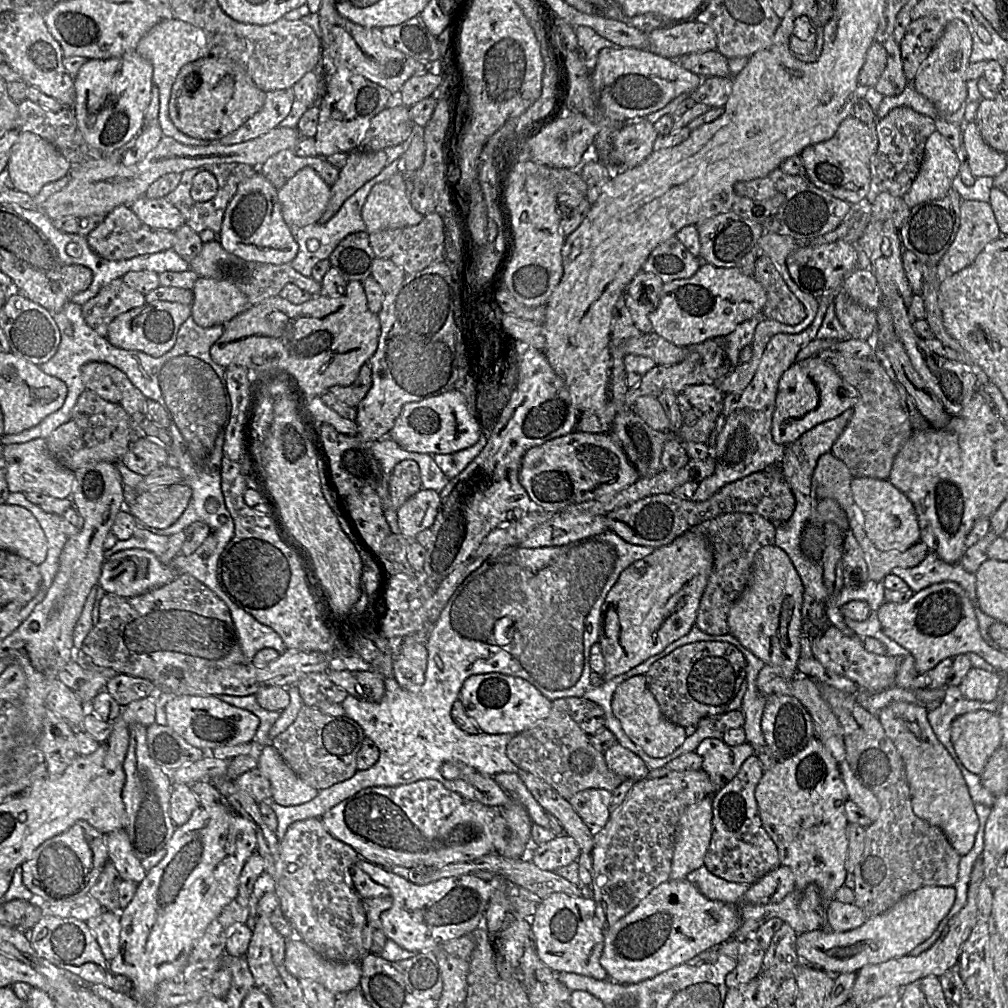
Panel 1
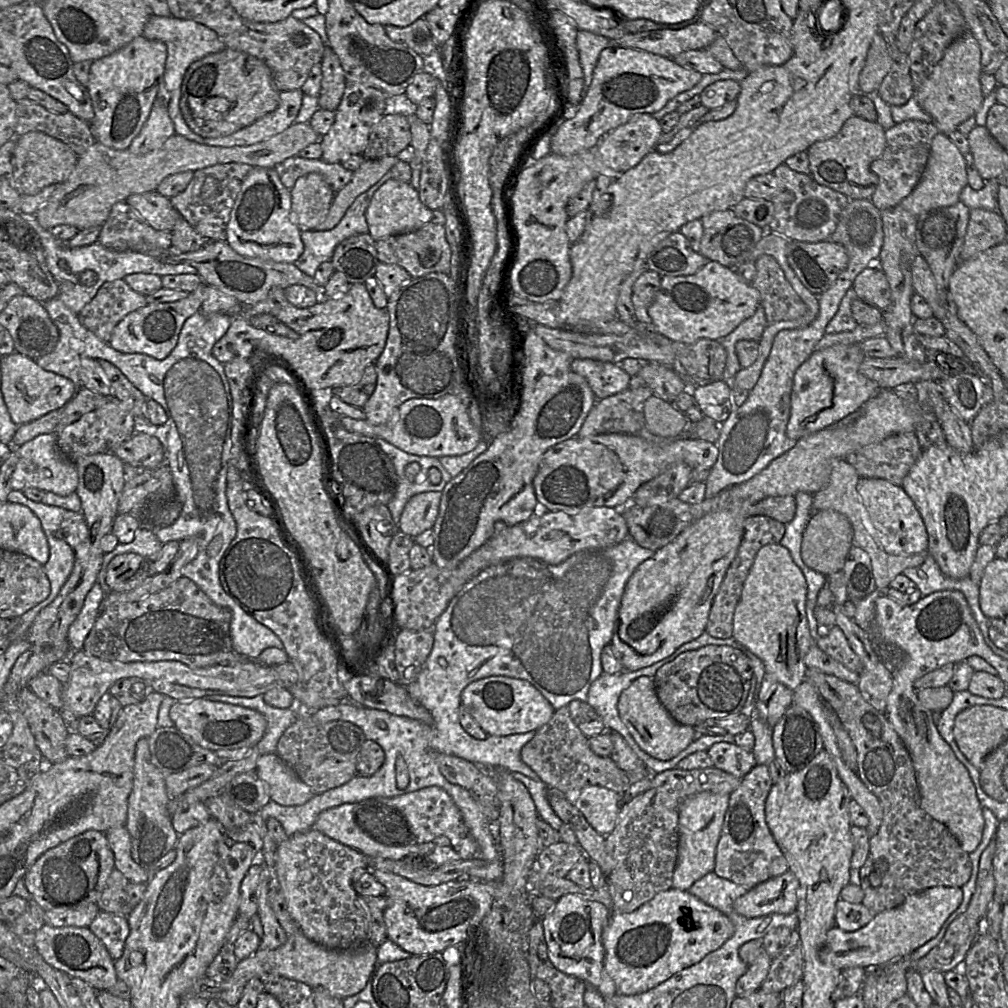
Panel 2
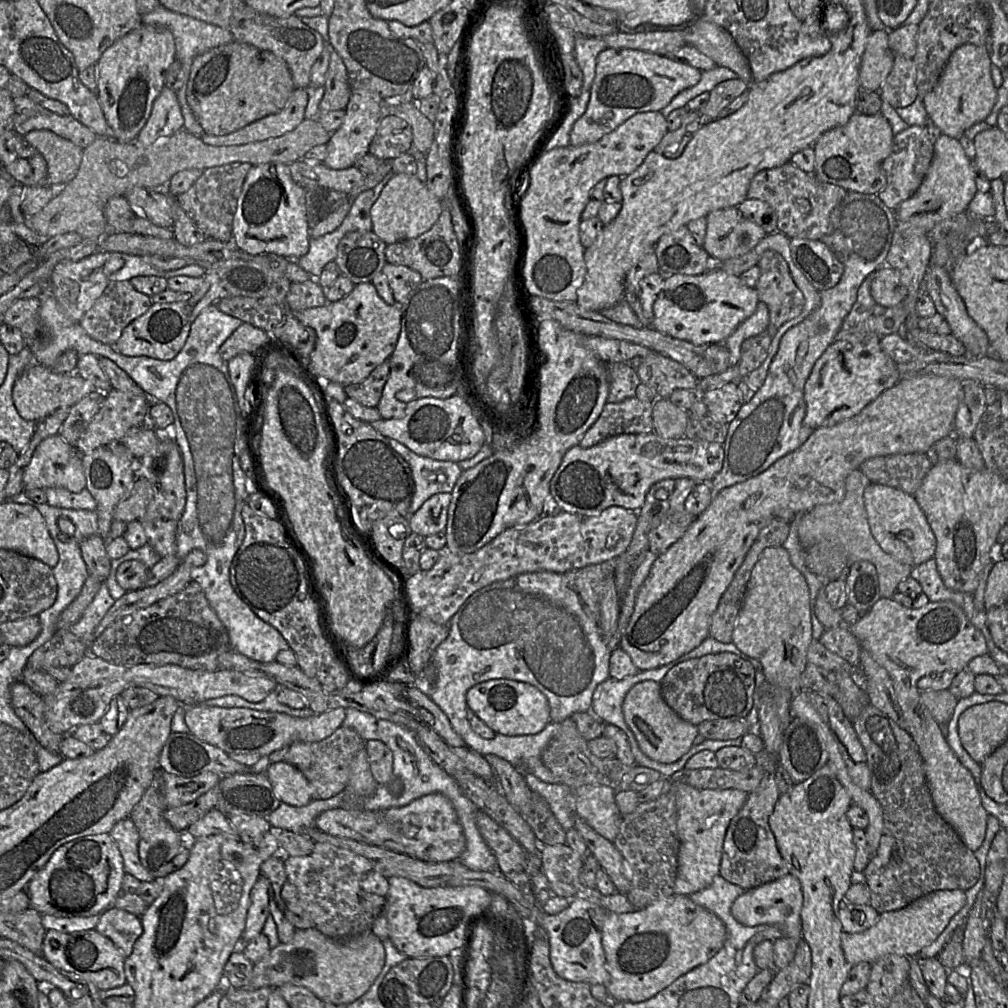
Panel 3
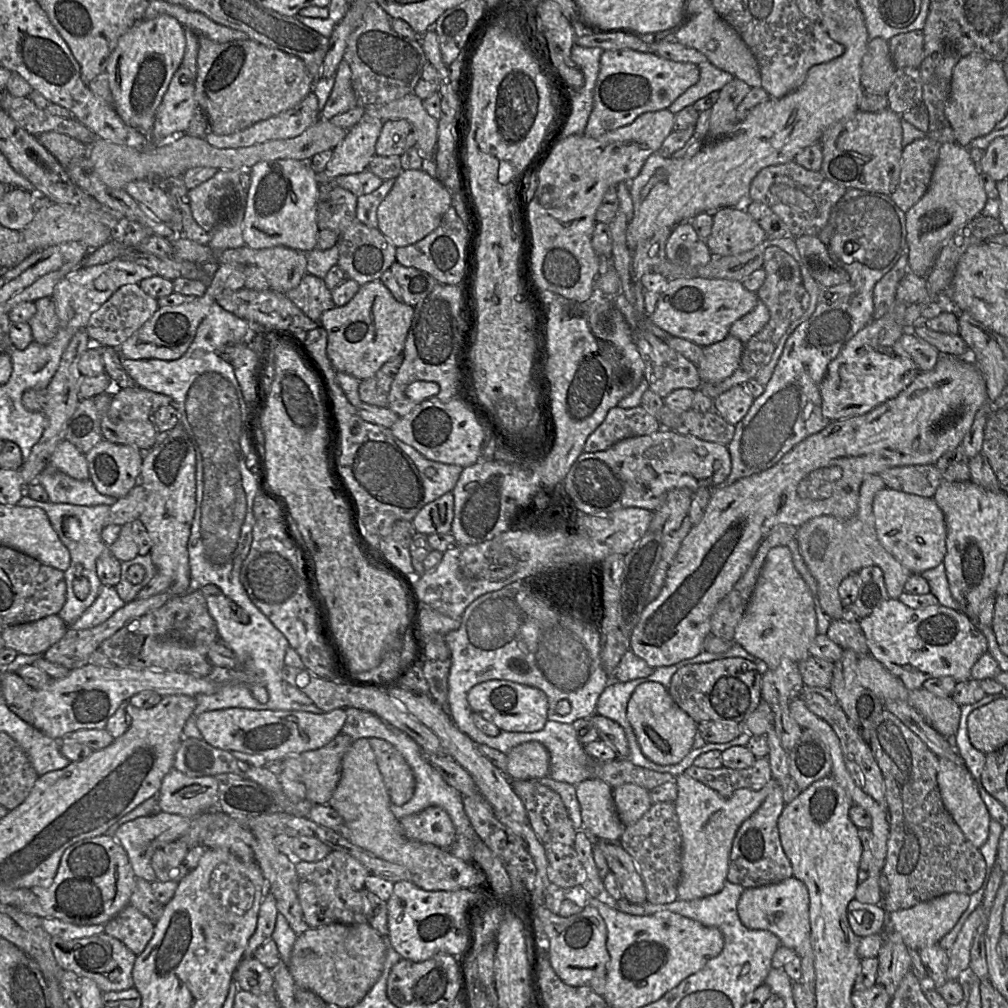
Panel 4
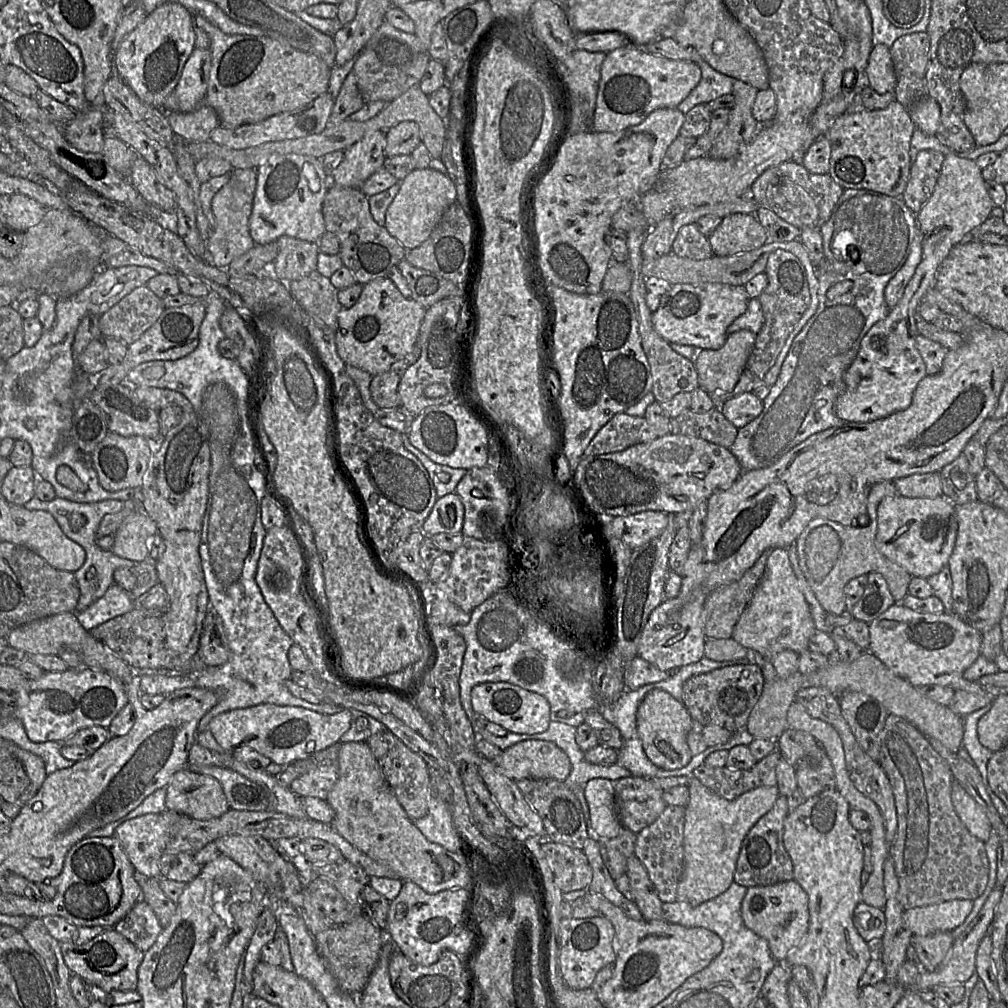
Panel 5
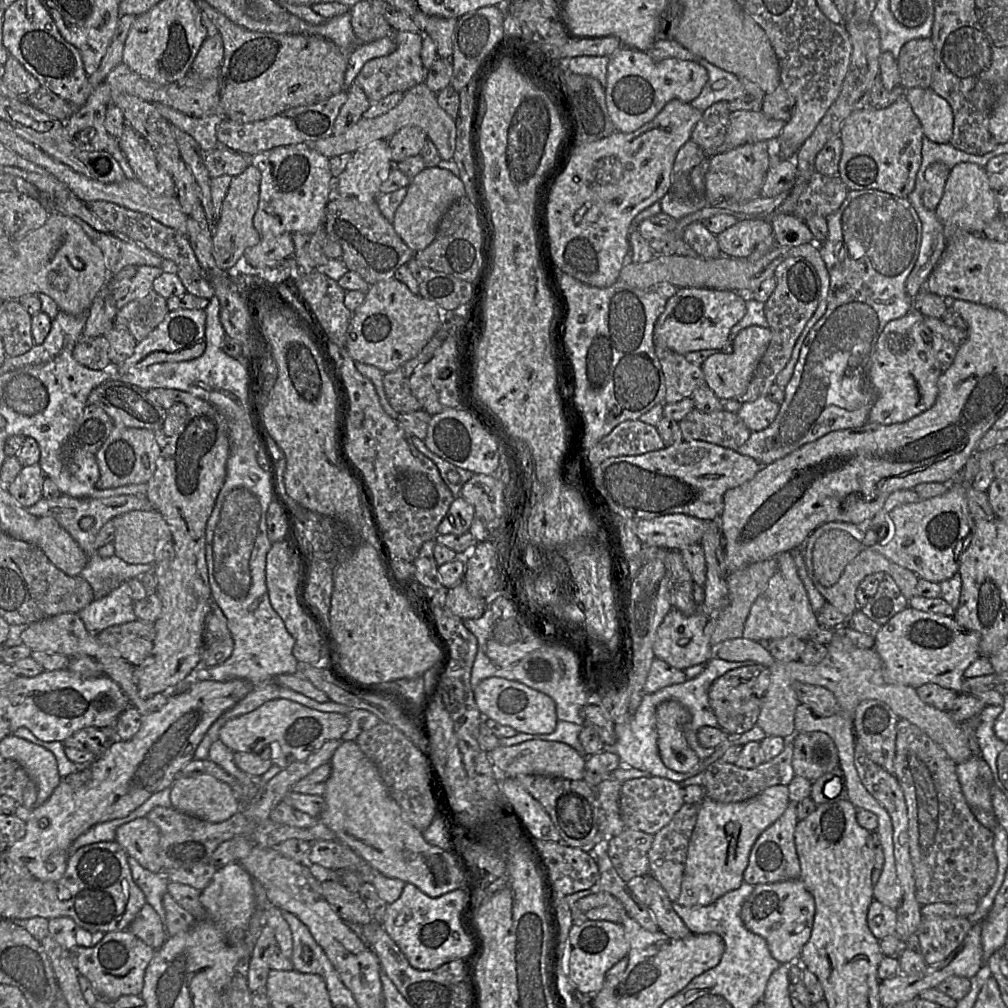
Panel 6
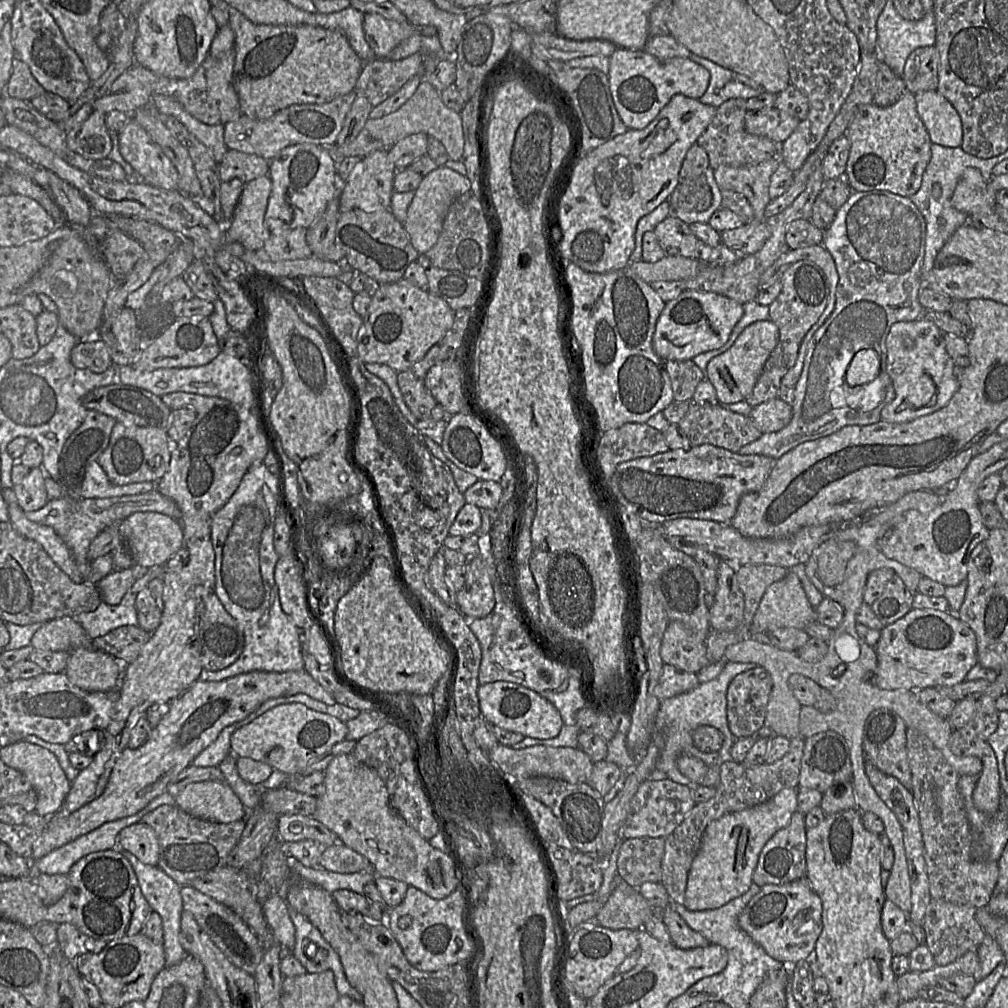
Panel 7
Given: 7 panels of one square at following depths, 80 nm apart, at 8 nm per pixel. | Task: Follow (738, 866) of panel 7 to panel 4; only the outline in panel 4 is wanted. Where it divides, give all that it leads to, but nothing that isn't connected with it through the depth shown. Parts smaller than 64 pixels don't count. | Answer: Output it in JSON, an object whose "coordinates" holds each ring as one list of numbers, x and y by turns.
{"coordinates":[[685,774,676,776,675,783,677,785,678,795,677,795,677,799,674,802,674,806,676,809,679,827,680,827,680,831,681,831,681,838,682,838,681,876,680,876,679,883,677,885,677,899,694,900,694,899,699,899,699,898,703,898,706,896,716,894,722,890,722,888,724,886,724,882,727,880,727,872,728,872,728,867,729,867,729,856,730,856,730,852,731,852,731,848,732,848,732,843,733,843,733,840,735,838,735,835,736,835,739,827,747,818,749,818,761,806,761,804,766,799,766,797,770,794,770,792,773,790,773,788,778,783,772,778,772,780,760,790,755,791,755,790,751,790,751,789,747,789,747,788,741,788,741,789,734,791,732,796,729,798,722,797,715,790,711,789,710,787,704,785,703,783,699,782,698,780,695,780]]}

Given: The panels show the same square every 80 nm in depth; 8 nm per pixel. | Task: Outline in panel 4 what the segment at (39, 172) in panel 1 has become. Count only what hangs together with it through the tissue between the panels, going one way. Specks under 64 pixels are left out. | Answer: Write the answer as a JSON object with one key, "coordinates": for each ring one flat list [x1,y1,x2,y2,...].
{"coordinates":[[55,131,40,133,37,139,65,168,72,161,86,156,88,152,83,143]]}

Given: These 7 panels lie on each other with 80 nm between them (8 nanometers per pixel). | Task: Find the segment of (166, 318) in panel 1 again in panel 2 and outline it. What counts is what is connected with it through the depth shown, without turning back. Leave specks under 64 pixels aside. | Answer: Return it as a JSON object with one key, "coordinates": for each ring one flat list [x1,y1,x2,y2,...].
{"coordinates":[[202,282,185,299,147,304,129,313,115,326,108,343,123,353,141,353,158,360,165,359,177,345,185,321,200,310,207,297,207,286]]}

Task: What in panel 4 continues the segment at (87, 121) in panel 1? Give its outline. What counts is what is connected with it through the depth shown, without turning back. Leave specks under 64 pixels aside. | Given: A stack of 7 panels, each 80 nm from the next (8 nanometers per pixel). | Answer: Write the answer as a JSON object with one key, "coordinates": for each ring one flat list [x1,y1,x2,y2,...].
{"coordinates":[[166,14,136,22,119,38,104,72,108,76,112,105,125,124,149,136,155,112,181,66,186,44,186,29]]}

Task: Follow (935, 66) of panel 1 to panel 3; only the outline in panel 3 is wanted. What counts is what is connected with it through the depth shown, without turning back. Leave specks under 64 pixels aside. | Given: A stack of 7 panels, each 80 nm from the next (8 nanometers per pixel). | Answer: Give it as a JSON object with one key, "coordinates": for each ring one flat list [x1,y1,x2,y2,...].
{"coordinates":[[963,44,955,49,934,88,922,98,929,121,943,134,955,139,962,137,971,126,984,122,998,96,991,69,991,56,985,47]]}

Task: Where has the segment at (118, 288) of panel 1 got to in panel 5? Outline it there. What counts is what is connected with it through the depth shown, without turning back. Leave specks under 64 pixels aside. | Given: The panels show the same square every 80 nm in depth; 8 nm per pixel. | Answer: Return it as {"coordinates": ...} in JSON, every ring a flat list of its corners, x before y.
{"coordinates":[[146,285,138,287,100,316,101,337,114,337,130,345,157,321,164,310,163,299]]}

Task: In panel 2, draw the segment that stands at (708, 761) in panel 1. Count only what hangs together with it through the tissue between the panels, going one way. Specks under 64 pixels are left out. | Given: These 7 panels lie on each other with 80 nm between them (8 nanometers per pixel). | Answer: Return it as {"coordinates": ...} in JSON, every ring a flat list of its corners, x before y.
{"coordinates":[[727,742,713,744,707,753,713,761,713,767,743,778,755,765,752,751,747,751]]}

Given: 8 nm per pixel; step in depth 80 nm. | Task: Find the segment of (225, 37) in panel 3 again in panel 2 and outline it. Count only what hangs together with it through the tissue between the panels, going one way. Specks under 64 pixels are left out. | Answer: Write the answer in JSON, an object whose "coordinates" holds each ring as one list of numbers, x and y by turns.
{"coordinates":[[151,15,141,34,149,40,158,40,165,43,167,47,167,59,162,76,163,83,170,97,168,112,175,127,175,134,183,136,188,140,205,144,203,137,195,134,186,124,179,108,181,98,181,85,188,67,195,61,213,53,225,49,225,44,219,39,217,33,192,20,179,19,173,16,154,16]]}

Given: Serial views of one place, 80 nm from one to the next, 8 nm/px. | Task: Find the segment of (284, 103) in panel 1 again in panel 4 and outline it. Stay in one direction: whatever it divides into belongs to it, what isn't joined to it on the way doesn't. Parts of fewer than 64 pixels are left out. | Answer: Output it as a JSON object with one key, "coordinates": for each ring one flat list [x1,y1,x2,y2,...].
{"coordinates":[[311,92,298,105,274,117,259,121,230,135,207,132,204,139,210,145,221,149,249,147,269,141,295,138,319,119,318,100]]}

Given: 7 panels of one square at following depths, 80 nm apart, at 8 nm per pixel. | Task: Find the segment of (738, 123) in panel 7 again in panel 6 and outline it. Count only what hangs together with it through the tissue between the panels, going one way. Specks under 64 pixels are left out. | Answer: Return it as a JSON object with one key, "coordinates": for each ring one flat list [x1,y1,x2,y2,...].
{"coordinates":[[719,101,714,103,711,107,707,108,702,112,702,117,698,121,698,123,695,125,694,129,691,133,691,140,695,142,701,149,705,152,707,157,714,156,719,153,726,152,732,148,727,149,727,127,729,123,729,116,731,111,728,108,728,102,729,101]]}

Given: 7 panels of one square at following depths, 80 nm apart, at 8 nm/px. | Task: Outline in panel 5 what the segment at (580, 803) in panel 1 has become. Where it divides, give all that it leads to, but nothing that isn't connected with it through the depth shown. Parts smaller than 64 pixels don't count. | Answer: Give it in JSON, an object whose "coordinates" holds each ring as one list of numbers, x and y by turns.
{"coordinates":[[593,778,582,786,589,812,593,839,612,839,624,828,619,821,615,805,614,781]]}

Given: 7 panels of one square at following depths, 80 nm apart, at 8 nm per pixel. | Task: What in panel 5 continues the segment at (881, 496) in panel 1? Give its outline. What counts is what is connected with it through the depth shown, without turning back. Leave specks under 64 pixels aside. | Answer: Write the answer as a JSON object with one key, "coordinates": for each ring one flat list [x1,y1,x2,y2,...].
{"coordinates":[[896,494,882,499,877,507,875,545,879,552,903,567,912,577,927,579,947,567,957,530,956,505,945,496,908,498]]}

